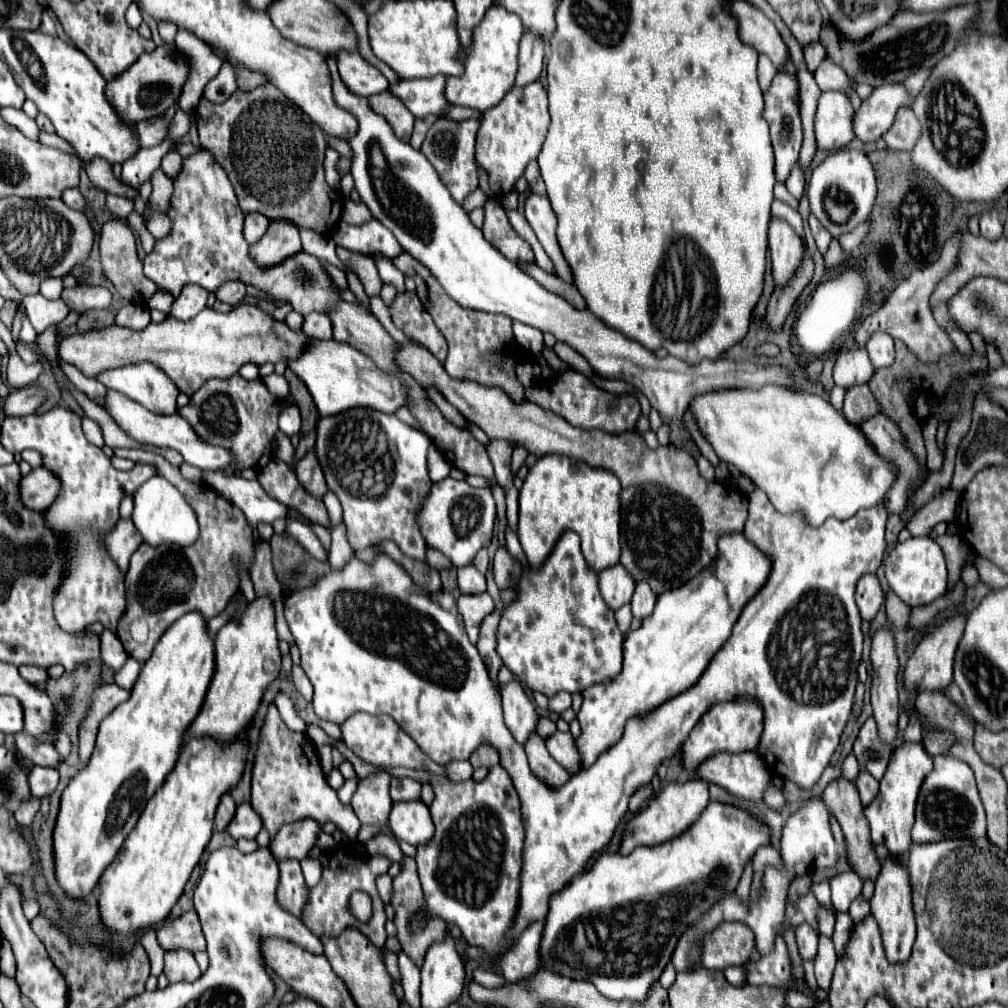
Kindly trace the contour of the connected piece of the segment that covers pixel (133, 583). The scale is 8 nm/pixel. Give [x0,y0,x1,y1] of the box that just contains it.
[116,450,254,662]

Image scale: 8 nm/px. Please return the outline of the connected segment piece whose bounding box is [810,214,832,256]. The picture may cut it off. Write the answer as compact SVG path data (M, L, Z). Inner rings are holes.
M810 214L810 230L812 230L812 236L814 236L814 240L816 240L816 246L818 246L820 254L824 256L826 250L828 250L828 246L830 246L830 242L832 242L832 236L830 236L828 230L818 222L818 218L816 218L814 214Z

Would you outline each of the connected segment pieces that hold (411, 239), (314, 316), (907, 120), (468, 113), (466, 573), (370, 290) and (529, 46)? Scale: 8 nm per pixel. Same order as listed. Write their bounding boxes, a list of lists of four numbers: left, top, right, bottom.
[[326,56,790,450],[302,312,332,340],[882,108,920,150],[442,106,482,122],[458,564,486,594],[336,246,382,298],[516,34,544,88]]

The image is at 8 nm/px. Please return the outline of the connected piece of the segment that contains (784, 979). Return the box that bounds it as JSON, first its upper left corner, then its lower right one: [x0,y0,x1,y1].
[746,936,792,986]

